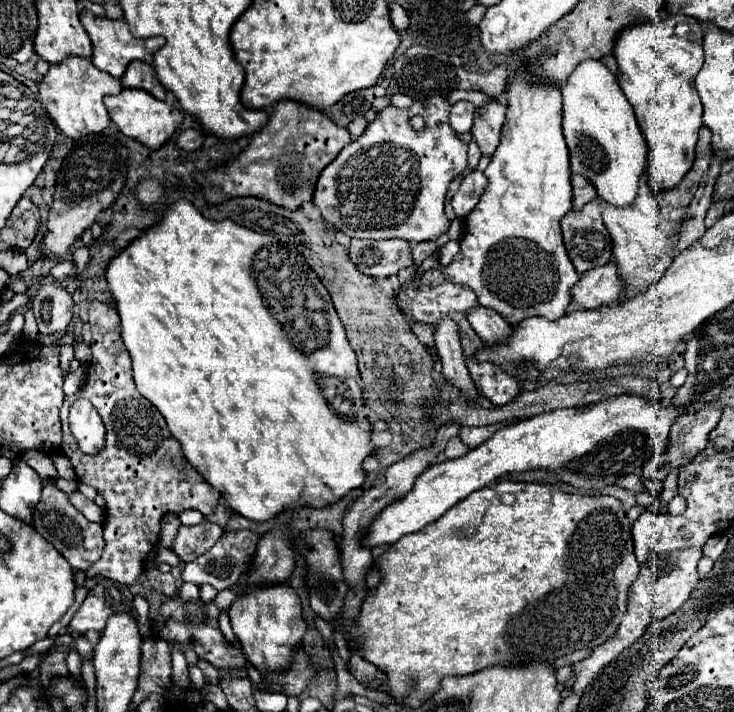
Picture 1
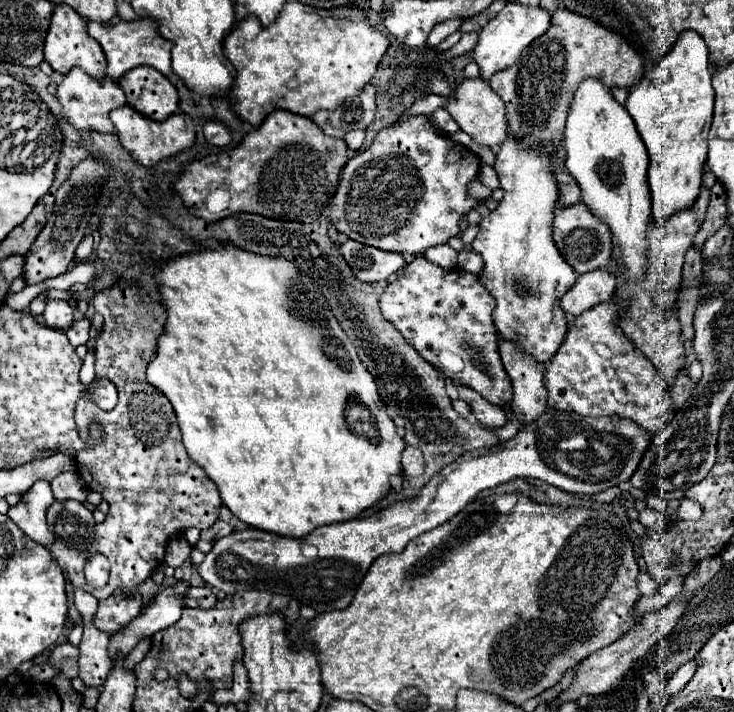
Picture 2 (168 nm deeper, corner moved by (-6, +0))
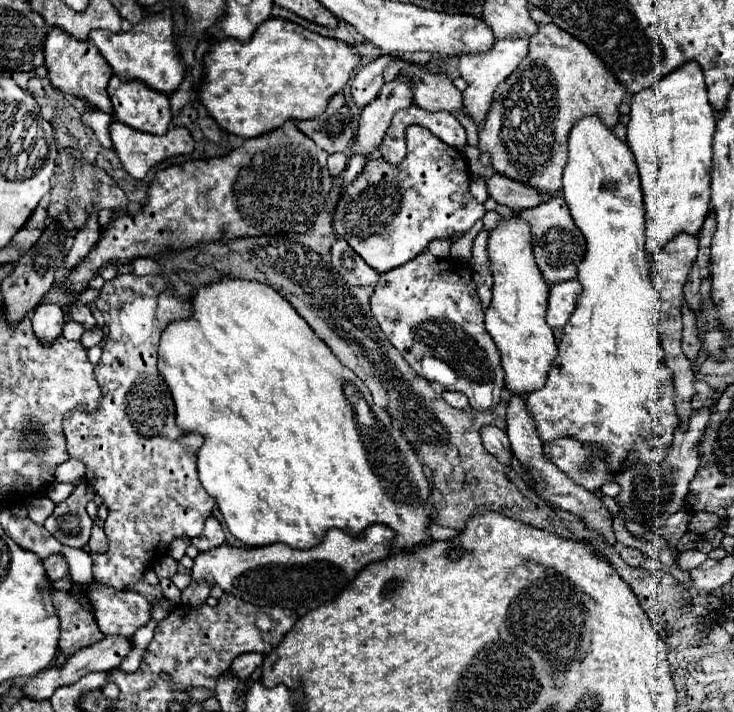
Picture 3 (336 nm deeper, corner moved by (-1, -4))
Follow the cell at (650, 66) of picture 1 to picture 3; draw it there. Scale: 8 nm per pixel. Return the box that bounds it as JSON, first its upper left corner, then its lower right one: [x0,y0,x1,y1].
[627,63,715,259]

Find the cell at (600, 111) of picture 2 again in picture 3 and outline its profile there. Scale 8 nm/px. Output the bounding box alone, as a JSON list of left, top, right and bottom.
[527,117,679,473]

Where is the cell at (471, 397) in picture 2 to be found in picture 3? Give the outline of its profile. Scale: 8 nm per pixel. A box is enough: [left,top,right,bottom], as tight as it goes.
[481,427,511,465]

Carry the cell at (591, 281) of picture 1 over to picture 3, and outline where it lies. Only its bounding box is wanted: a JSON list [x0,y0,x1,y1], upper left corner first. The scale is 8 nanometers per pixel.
[547,281,579,329]

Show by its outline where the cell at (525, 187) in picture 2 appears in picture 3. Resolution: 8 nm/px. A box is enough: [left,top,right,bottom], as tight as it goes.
[485,217,557,397]

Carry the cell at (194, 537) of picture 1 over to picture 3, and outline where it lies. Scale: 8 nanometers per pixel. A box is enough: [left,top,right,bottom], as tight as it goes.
[191,517,225,551]

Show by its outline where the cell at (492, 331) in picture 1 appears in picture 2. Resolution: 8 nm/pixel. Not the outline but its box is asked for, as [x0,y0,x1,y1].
[498,335,548,423]

